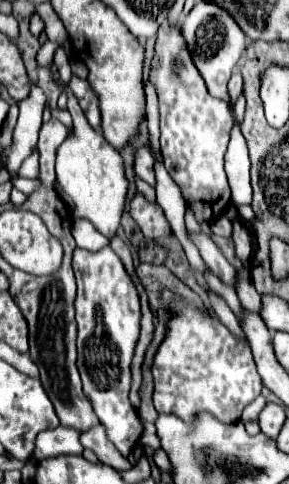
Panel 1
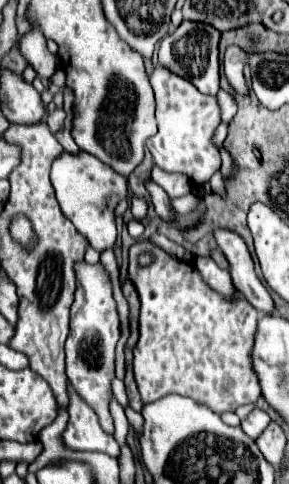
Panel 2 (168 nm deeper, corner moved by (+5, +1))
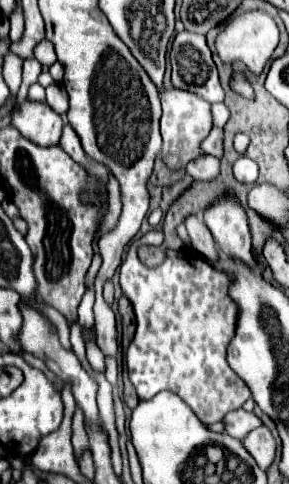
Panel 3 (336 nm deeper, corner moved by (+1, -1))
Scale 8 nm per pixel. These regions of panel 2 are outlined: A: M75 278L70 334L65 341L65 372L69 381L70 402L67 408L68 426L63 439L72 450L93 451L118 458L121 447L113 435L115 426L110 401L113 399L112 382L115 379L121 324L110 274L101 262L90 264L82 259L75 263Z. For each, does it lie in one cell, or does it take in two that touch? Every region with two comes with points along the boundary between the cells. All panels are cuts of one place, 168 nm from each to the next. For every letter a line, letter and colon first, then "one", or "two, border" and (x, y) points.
A: two, border (70, 384), (74, 391), (93, 409), (98, 418), (99, 425), (112, 435)

